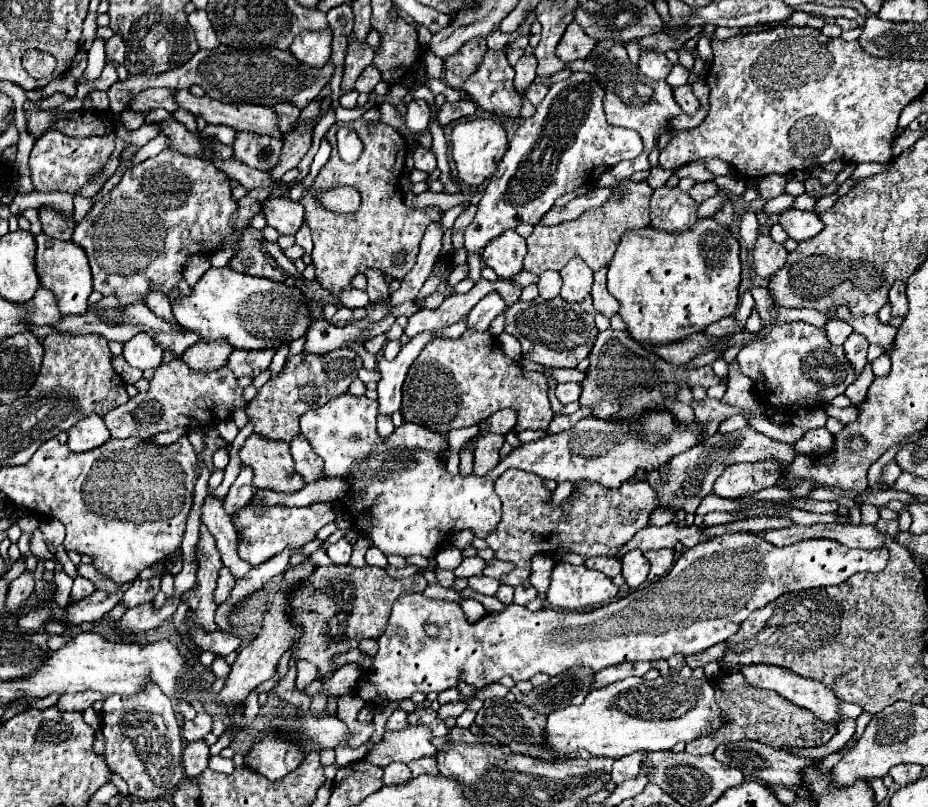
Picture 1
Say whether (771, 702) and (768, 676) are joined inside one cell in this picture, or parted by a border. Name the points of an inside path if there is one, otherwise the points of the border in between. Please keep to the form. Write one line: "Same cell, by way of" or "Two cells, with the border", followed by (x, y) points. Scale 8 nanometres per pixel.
Two cells, with the border (750, 684), (751, 687), (760, 688), (760, 690), (763, 691), (777, 692), (780, 696), (782, 696), (783, 699), (790, 700), (791, 703)

